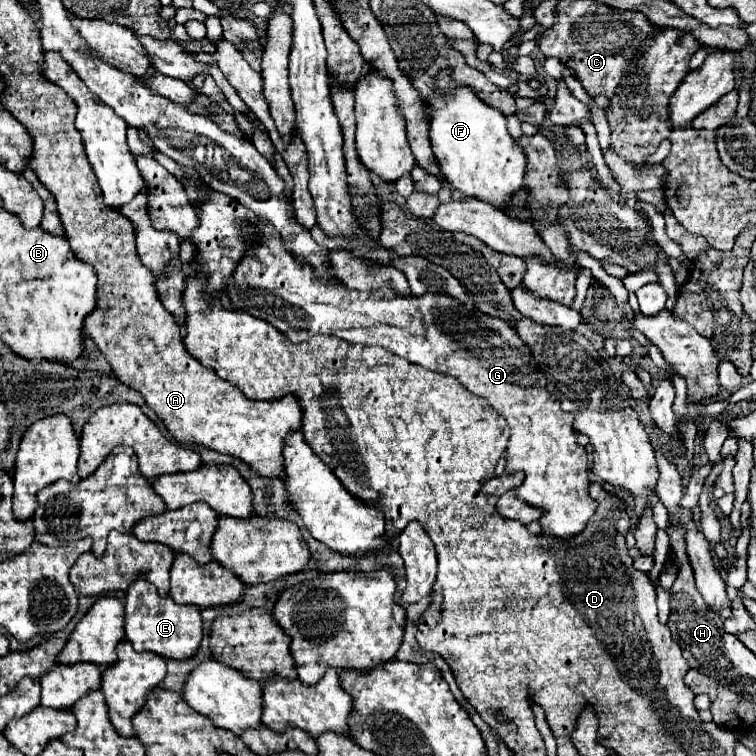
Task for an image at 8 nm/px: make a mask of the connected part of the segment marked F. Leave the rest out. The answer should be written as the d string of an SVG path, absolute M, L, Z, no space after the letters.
M447 72L439 76L437 96L429 104L433 106L429 138L447 182L467 196L487 200L495 208L505 210L525 188L525 154L511 138L505 116L481 102L471 88L451 82Z

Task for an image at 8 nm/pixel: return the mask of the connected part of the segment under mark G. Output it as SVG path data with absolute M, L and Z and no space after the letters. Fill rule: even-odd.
M267 222L261 224L259 248L241 260L231 286L227 286L227 296L235 308L267 320L297 344L317 334L331 334L347 342L383 346L413 364L459 378L469 392L487 398L507 420L511 438L505 472L525 472L521 500L543 510L543 518L539 518L543 532L555 538L573 538L587 526L587 520L597 510L597 502L589 496L587 452L577 444L577 434L571 426L575 414L563 412L557 396L547 392L543 372L531 352L523 348L511 324L445 294L399 296L393 290L357 292L323 278L313 278L283 248L279 232Z

